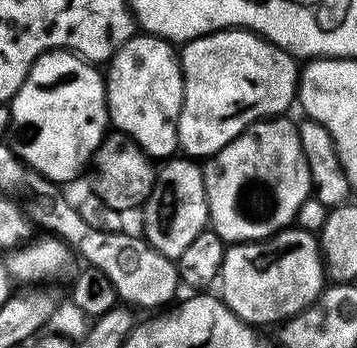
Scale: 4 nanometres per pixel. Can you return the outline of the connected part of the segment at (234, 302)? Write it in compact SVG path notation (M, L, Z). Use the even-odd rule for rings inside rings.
M286 228L273 235L272 238L239 242L226 249L219 275L219 287L221 286L219 297L236 318L254 327L262 328L261 326L267 325L268 322L284 323L295 317L300 310L305 310L320 296L326 282L327 275L318 239L310 231Z

